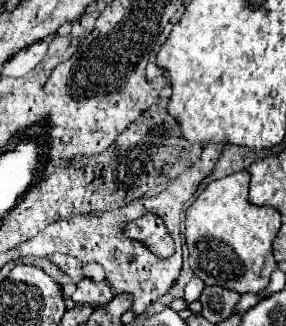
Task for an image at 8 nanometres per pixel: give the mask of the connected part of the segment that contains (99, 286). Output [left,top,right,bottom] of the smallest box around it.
[72,277,114,307]

